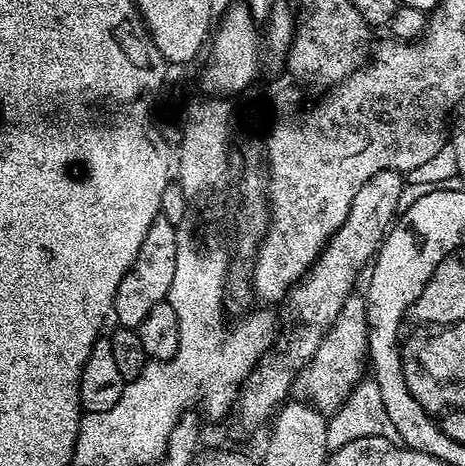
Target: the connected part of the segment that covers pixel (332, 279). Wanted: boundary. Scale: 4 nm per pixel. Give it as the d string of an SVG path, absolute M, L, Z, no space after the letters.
M382 168L365 182L365 186L361 186L361 190L357 190L349 218L345 218L343 225L328 240L307 275L287 293L285 305L292 318L300 324L295 332L295 357L310 358L315 355L321 337L335 323L345 302L356 291L355 279L359 271L363 267L364 271L374 261L379 245L387 237L387 230L400 211L399 199L403 196L403 176L394 172L393 168Z

